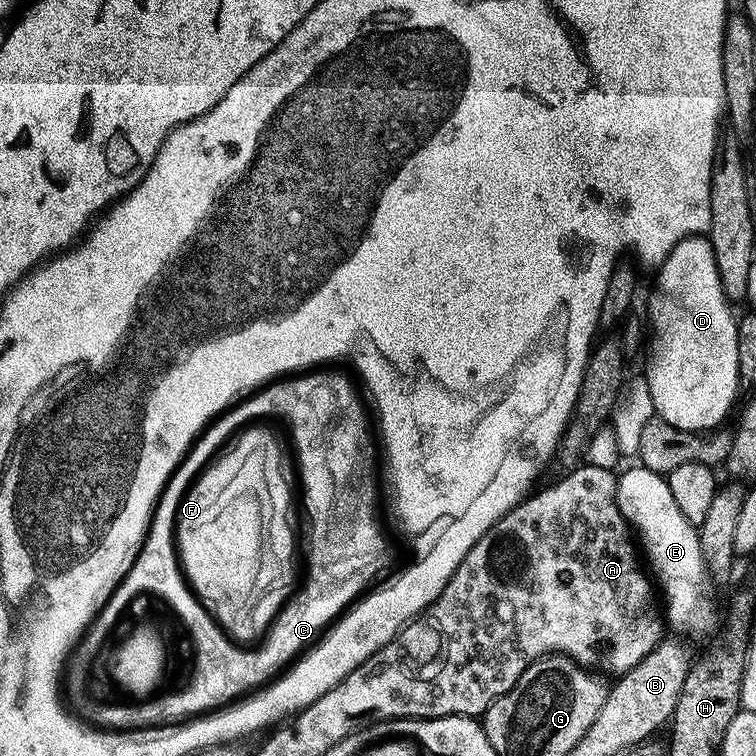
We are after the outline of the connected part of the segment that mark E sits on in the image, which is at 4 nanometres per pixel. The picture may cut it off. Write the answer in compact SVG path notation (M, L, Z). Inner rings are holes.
M643 466L628 469L617 479L616 501L620 513L637 532L647 563L661 590L667 623L682 632L708 632L718 616L710 604L707 564L697 527L682 514L667 479ZM644 546L644 548L643 548ZM660 582L660 584L659 584Z

